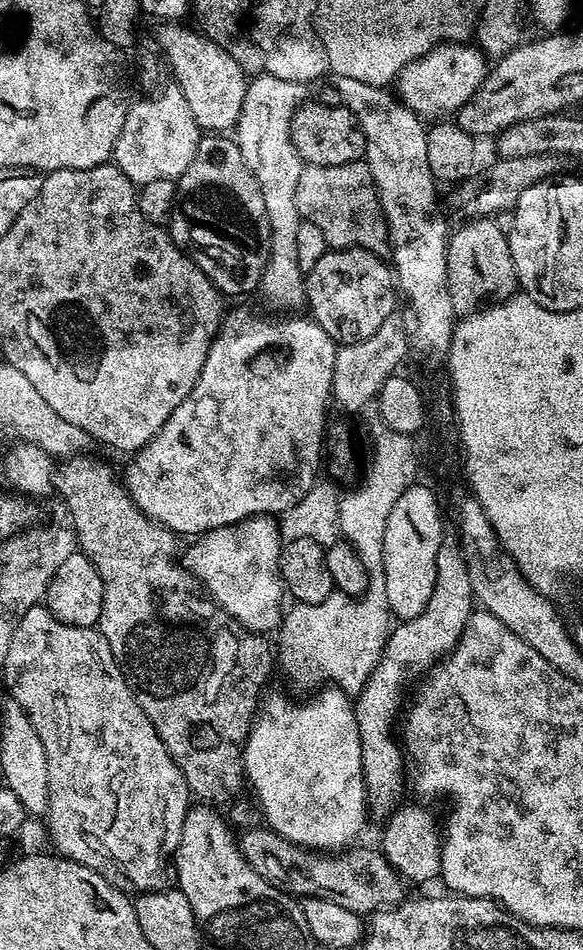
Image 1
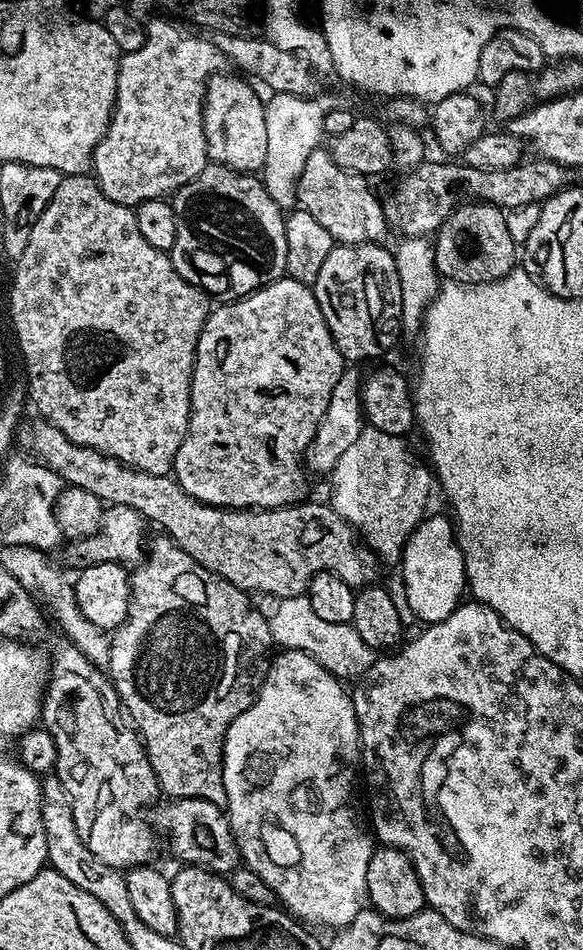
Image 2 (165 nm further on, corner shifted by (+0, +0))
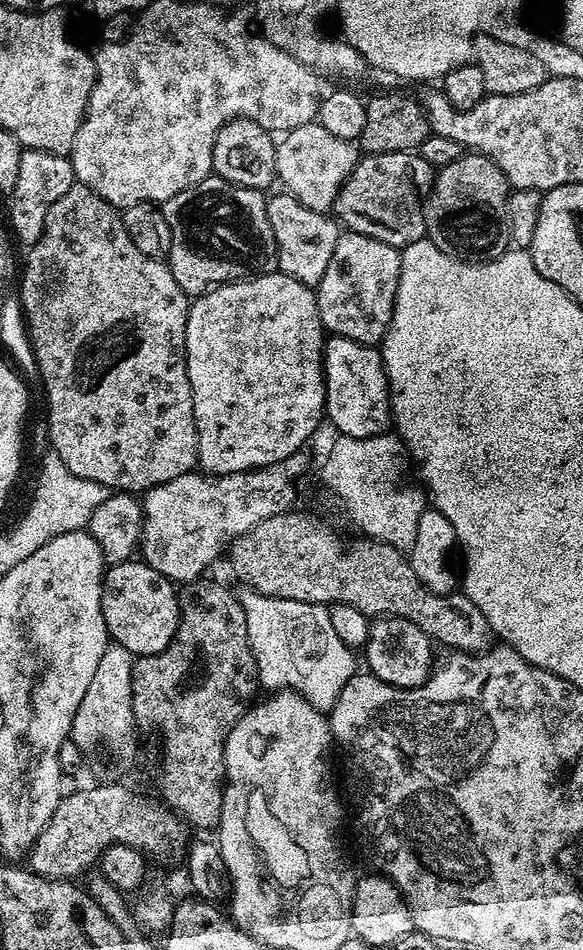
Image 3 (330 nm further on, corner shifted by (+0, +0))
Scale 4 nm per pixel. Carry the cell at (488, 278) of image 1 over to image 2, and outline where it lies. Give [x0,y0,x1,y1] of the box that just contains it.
[434,204,518,284]

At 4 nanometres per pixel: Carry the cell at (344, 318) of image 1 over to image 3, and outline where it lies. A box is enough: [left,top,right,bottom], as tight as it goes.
[314,231,401,346]

